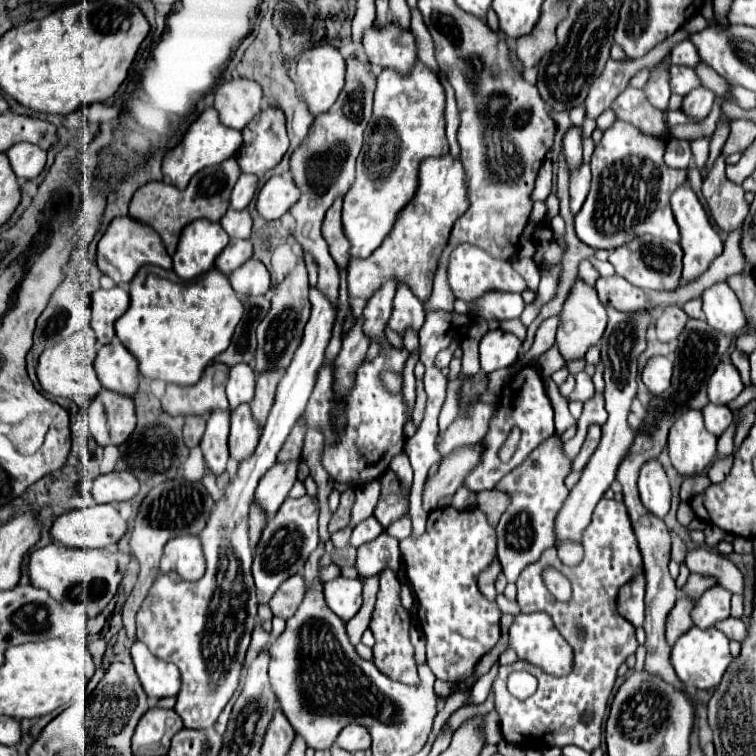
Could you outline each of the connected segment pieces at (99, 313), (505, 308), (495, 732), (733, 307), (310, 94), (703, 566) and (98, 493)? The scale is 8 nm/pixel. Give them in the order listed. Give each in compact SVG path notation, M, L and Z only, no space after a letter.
M115 286L111 290L99 288L91 294L93 300L93 320L91 326L97 334L99 344L109 344L115 338L115 320L127 310L129 306L129 292L121 286Z
M487 292L487 296L479 300L479 316L483 316L487 322L519 318L523 308L525 302L521 294L515 292Z
M495 710L485 716L485 736L487 736L487 744L497 744L503 738L499 732L499 714Z
M717 282L701 294L705 320L711 328L735 336L735 332L745 324L745 316L735 292L727 282Z
M329 44L311 48L299 58L297 82L311 114L323 114L335 104L345 86L345 58Z
M695 548L687 554L685 564L691 572L703 574L703 576L715 576L717 584L727 588L733 594L743 592L743 576L737 570L737 566L721 556L719 552L711 552L707 548Z
M123 470L123 472L111 472L111 474L101 474L93 482L93 498L97 504L107 504L107 502L123 502L131 500L137 496L141 484L135 478L135 474Z

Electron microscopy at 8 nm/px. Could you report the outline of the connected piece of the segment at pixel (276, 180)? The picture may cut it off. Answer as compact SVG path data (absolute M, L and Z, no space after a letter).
M273 176L257 194L257 212L265 220L281 218L299 200L299 188L293 180Z

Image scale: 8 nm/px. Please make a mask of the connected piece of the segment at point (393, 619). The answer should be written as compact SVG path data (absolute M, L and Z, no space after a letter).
M383 570L375 610L373 610L371 624L369 624L375 636L375 646L373 646L375 660L373 662L379 668L379 672L389 676L391 680L397 680L403 684L417 684L419 676L417 676L417 668L413 660L413 646L409 642L409 626L411 626L409 612L401 606L401 600L399 600L399 580L393 570Z

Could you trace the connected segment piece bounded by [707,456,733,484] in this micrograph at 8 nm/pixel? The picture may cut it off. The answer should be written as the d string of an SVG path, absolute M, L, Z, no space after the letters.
M727 456L727 458L723 458L723 460L715 460L713 466L711 466L709 472L707 472L707 476L711 478L711 482L713 482L713 484L715 484L715 482L721 482L721 480L729 474L731 464L733 464L733 456Z

